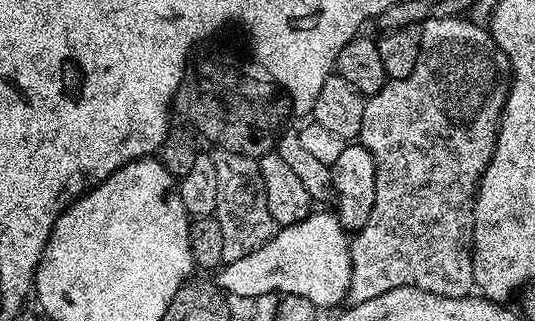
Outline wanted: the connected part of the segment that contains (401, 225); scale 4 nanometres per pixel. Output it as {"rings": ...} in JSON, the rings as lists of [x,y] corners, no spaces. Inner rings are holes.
{"rings":[[[458,16],[455,18],[436,18],[435,20],[427,20],[420,23],[421,27],[421,51],[419,52],[419,60],[415,60],[415,72],[411,72],[411,76],[406,78],[390,78],[386,81],[385,86],[379,92],[368,95],[363,108],[363,124],[361,125],[361,133],[359,135],[360,145],[367,148],[367,152],[371,152],[371,156],[375,160],[375,208],[371,208],[371,216],[367,216],[367,224],[363,224],[361,230],[356,231],[352,235],[349,251],[351,252],[351,284],[349,285],[349,293],[347,295],[350,303],[362,302],[363,300],[371,300],[371,296],[379,296],[383,292],[391,292],[391,288],[403,288],[404,286],[414,286],[415,288],[423,288],[427,292],[435,292],[435,296],[455,296],[456,298],[467,298],[474,293],[473,285],[473,203],[477,200],[477,189],[481,186],[481,177],[487,168],[487,164],[493,155],[493,149],[497,143],[497,128],[501,125],[501,113],[505,107],[505,101],[509,95],[510,75],[507,73],[506,56],[493,42],[493,36],[489,33],[484,25],[476,26],[473,22],[468,22],[468,17]]]}

